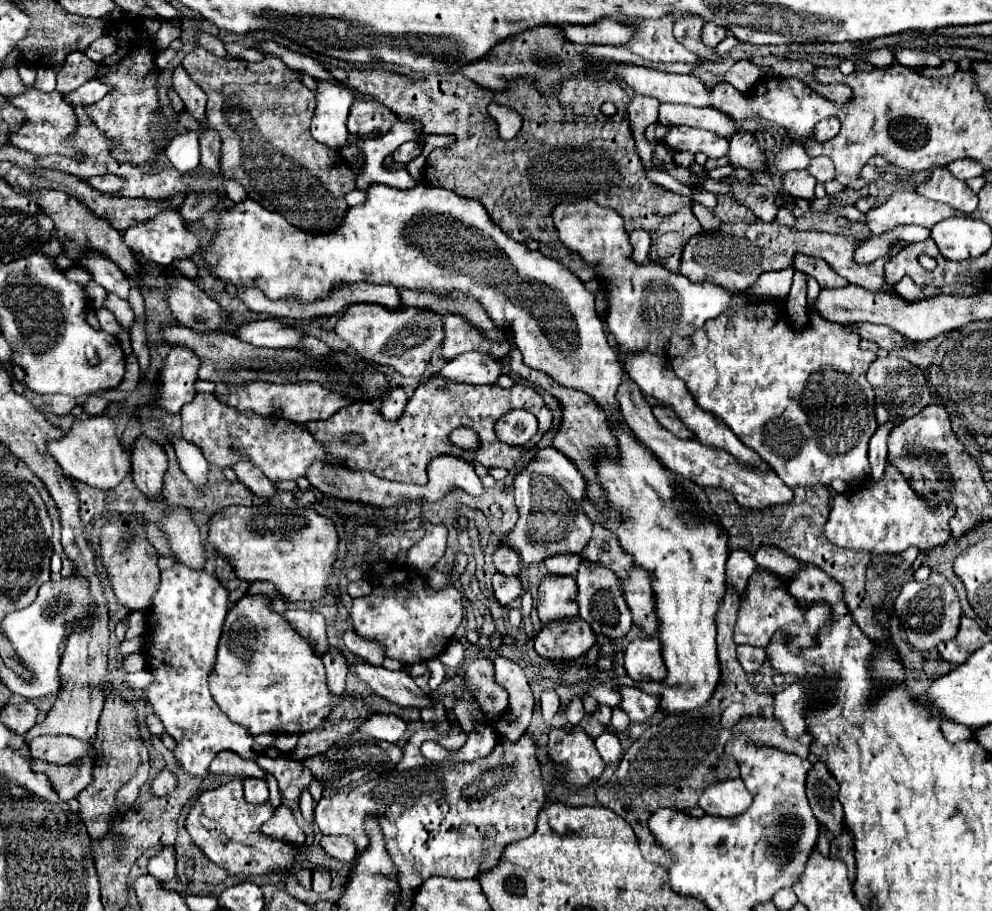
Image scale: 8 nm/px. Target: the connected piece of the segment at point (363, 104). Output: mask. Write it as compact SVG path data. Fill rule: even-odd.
M355 101L349 113L347 129L361 137L381 137L397 121L395 113L379 101Z

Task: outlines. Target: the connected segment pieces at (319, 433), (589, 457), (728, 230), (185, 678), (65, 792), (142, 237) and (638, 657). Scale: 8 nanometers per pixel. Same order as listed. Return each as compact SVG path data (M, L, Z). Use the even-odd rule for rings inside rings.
M431 377L431 395L429 389L415 389L411 399L407 401L407 409L401 413L399 421L387 421L383 419L381 411L373 403L353 403L335 417L329 417L327 421L309 421L305 423L305 429L319 439L319 445L331 453L333 457L339 457L345 467L357 469L357 471L371 471L373 475L387 479L387 481L403 481L403 483L415 483L425 485L427 483L427 465L431 459L439 455L455 455L459 459L465 459L469 463L481 461L485 467L503 467L513 469L523 455L523 447L511 447L501 443L495 437L493 425L495 421L513 409L527 409L539 419L539 431L533 439L539 441L545 431L551 429L551 411L545 407L541 395L525 385L513 385L509 389L501 389L497 385L467 385L467 383L451 383L443 381L439 377ZM429 415L431 415L431 429L429 429ZM457 427L471 427L479 435L479 449L477 451L465 451L455 447L449 441L449 433ZM347 433L359 433L363 435L365 443L361 447L349 447L341 443L339 439Z
M511 345L511 351L509 351L509 367L511 367L511 373L515 373L517 377L521 379L527 379L529 383L541 387L543 391L551 393L559 403L561 403L561 409L563 409L563 417L561 417L561 427L553 439L553 447L557 451L561 451L583 475L583 479L587 481L587 487L589 487L589 493L591 493L591 501L599 505L599 497L605 497L601 485L599 485L599 479L597 479L597 473L595 473L595 453L597 453L597 447L599 445L617 445L613 435L611 435L611 429L609 429L609 423L607 423L607 417L603 413L603 409L599 409L597 401L579 391L579 389L571 389L571 387L565 387L565 385L559 385L555 379L551 379L549 375L541 373L541 371L535 371L535 369L529 369L527 365L523 365L521 361L521 353L519 349L515 349L515 345Z
M723 223L719 229L703 231L691 241L687 241L681 255L681 273L691 277L691 281L711 281L725 289L747 289L757 281L757 277L765 271L779 271L791 267L795 255L803 253L809 257L819 257L835 269L841 277L851 283L857 283L871 291L895 291L885 285L883 265L889 261L887 255L875 259L871 263L857 263L853 259L857 247L869 237L849 237L849 235L833 235L819 231L797 231L779 223Z
M181 563L161 571L161 585L153 597L151 611L147 613L145 631L145 661L155 673L155 681L143 689L143 697L165 725L165 733L175 739L177 747L173 749L173 755L177 761L181 761L191 777L207 777L213 757L223 749L231 749L237 755L245 755L245 759L257 761L261 769L275 775L281 795L299 805L301 793L313 781L311 771L301 761L257 755L253 751L253 737L249 731L237 723L231 723L209 693L207 679L213 671L217 643L227 611L227 589L219 585L215 575L189 569Z
M43 761L31 763L33 771L47 773L51 787L57 791L61 801L69 801L77 797L91 781L93 781L93 765L91 761L83 761L77 765L51 765Z
M167 207L165 211L157 213L151 221L145 221L143 225L135 225L131 229L125 231L125 243L129 249L143 253L147 259L161 263L161 265L171 265L175 259L183 259L189 257L193 251L197 251L201 247L201 241L187 231L187 227L183 225L183 219L179 219L179 213L175 211L175 207Z
M655 637L637 639L625 649L625 673L633 681L661 681L667 675L661 659L661 643Z

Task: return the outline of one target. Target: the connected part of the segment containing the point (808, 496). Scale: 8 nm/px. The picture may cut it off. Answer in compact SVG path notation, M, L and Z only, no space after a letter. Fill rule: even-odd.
M809 485L809 487L795 487L795 497L787 505L775 505L765 511L751 511L737 505L735 497L725 489L705 489L711 509L719 515L721 525L729 533L729 549L743 549L747 553L755 553L759 545L775 545L785 553L797 557L803 563L811 563L823 569L827 575L835 577L845 587L845 601L851 609L855 623L867 633L871 639L881 641L887 633L877 625L873 605L865 593L865 573L871 563L869 553L855 553L853 549L839 549L827 541L823 527L829 517L829 487L827 485Z

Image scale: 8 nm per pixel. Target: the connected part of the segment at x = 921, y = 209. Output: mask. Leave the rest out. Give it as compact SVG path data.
M897 189L885 203L867 211L863 220L873 235L879 236L899 225L919 225L931 229L935 223L955 215L955 209L941 207L911 189Z

